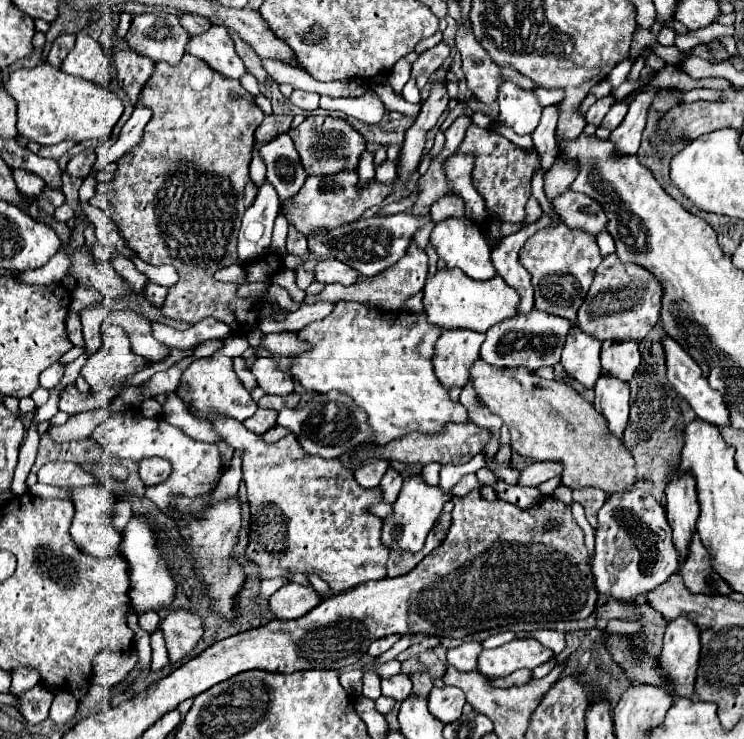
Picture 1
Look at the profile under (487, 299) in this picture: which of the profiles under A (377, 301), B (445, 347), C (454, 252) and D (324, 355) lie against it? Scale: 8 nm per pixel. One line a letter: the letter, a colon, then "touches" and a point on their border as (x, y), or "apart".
A: touches (424, 283)
B: touches (464, 328)
C: touches (470, 276)
D: touches (432, 322)

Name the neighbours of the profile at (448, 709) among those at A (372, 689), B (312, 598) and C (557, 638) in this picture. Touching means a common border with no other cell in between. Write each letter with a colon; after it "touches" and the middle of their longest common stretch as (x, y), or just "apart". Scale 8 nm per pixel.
A: apart
B: apart
C: apart

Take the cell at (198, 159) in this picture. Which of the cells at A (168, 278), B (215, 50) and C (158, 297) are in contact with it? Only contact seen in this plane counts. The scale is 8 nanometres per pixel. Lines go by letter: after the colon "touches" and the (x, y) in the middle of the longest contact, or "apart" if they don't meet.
A: touches (160, 265)
B: touches (211, 67)
C: touches (165, 297)

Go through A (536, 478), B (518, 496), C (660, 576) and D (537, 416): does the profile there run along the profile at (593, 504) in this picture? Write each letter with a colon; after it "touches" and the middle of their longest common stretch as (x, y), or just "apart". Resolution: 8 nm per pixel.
A: apart
B: apart
C: touches (598, 510)
D: touches (591, 486)

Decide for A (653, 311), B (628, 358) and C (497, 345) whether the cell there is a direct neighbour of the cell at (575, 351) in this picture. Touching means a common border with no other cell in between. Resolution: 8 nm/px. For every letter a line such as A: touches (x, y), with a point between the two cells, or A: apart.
A: touches (587, 333)
B: touches (600, 358)
C: touches (564, 342)

